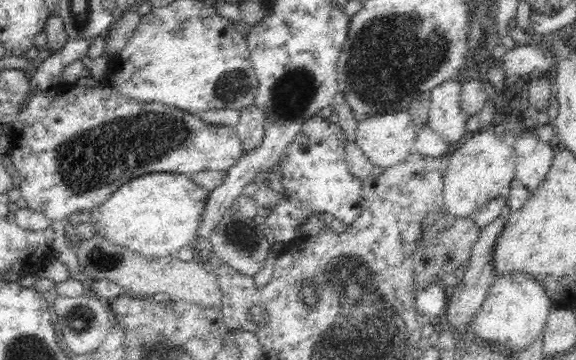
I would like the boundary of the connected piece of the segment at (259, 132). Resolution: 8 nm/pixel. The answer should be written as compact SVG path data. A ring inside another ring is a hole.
M254 104L239 110L238 123L233 127L242 140L244 153L252 151L262 143L264 137L265 113Z

